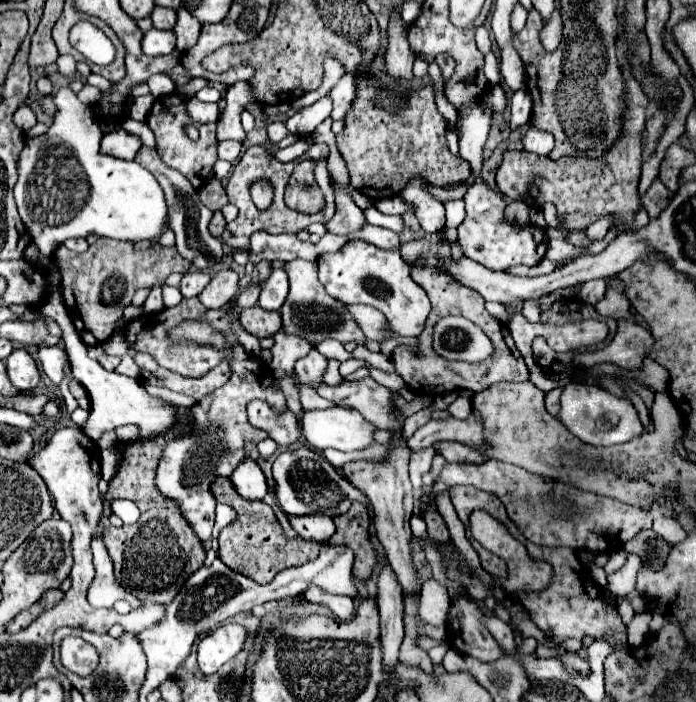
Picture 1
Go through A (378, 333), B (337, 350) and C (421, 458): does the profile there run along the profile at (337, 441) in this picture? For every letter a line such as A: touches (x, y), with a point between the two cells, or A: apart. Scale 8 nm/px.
A: apart
B: apart
C: apart

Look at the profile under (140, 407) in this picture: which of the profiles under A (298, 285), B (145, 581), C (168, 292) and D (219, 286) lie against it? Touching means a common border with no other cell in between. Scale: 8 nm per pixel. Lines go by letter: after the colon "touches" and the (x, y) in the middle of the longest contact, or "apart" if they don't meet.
A: apart
B: touches (145, 440)
C: apart
D: apart

